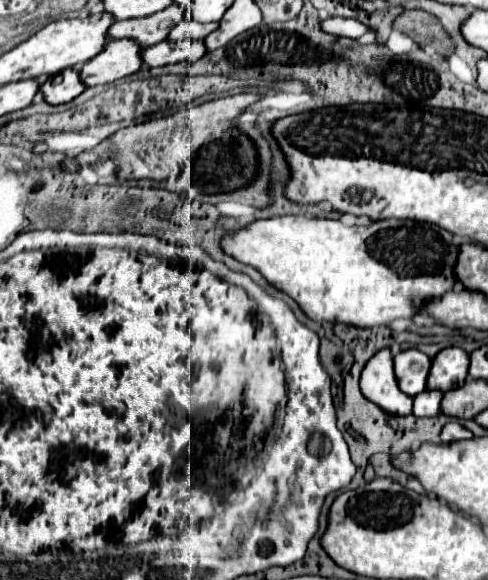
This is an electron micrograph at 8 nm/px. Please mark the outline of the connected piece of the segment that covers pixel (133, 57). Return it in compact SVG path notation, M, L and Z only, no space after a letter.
M109 40L93 60L81 66L79 78L85 86L97 86L135 74L141 68L139 52L141 48L133 40Z

